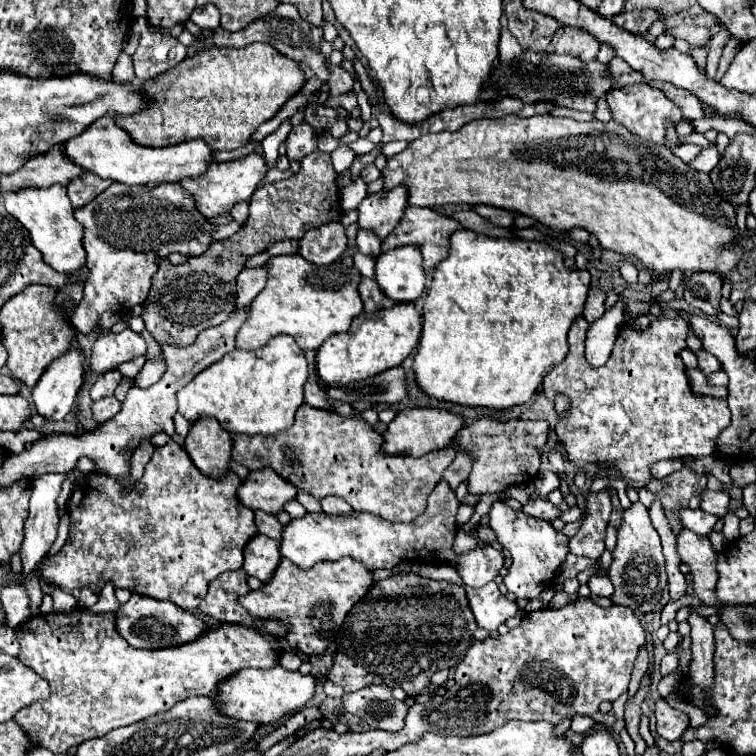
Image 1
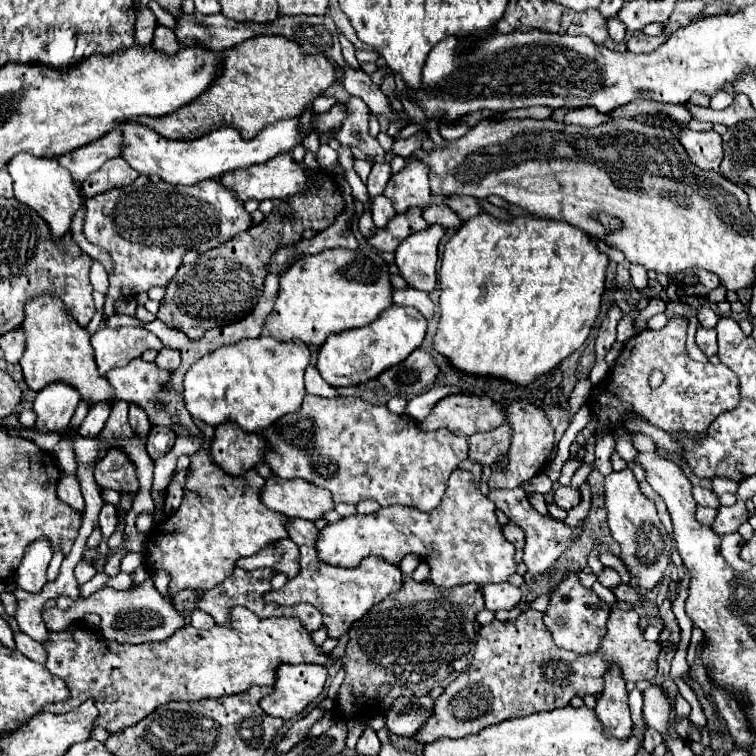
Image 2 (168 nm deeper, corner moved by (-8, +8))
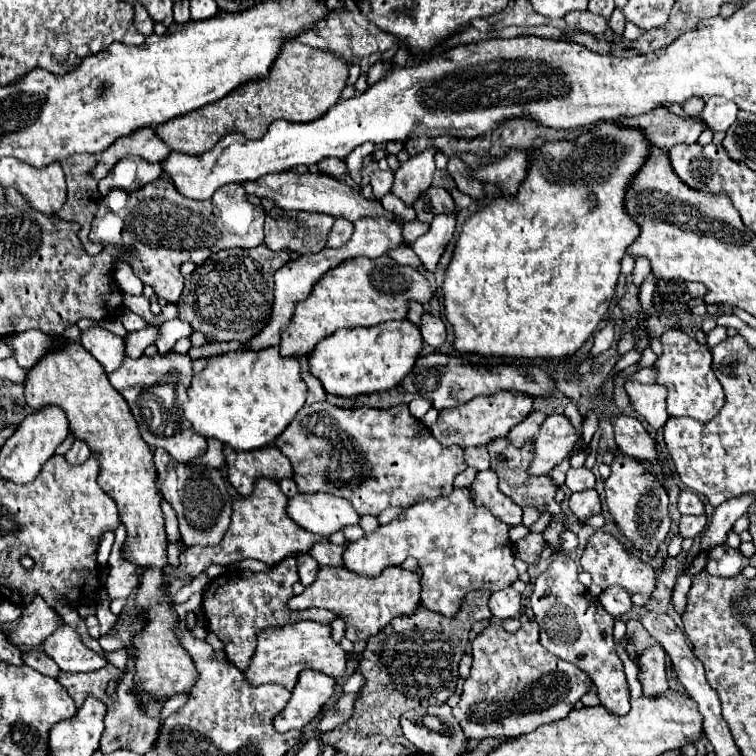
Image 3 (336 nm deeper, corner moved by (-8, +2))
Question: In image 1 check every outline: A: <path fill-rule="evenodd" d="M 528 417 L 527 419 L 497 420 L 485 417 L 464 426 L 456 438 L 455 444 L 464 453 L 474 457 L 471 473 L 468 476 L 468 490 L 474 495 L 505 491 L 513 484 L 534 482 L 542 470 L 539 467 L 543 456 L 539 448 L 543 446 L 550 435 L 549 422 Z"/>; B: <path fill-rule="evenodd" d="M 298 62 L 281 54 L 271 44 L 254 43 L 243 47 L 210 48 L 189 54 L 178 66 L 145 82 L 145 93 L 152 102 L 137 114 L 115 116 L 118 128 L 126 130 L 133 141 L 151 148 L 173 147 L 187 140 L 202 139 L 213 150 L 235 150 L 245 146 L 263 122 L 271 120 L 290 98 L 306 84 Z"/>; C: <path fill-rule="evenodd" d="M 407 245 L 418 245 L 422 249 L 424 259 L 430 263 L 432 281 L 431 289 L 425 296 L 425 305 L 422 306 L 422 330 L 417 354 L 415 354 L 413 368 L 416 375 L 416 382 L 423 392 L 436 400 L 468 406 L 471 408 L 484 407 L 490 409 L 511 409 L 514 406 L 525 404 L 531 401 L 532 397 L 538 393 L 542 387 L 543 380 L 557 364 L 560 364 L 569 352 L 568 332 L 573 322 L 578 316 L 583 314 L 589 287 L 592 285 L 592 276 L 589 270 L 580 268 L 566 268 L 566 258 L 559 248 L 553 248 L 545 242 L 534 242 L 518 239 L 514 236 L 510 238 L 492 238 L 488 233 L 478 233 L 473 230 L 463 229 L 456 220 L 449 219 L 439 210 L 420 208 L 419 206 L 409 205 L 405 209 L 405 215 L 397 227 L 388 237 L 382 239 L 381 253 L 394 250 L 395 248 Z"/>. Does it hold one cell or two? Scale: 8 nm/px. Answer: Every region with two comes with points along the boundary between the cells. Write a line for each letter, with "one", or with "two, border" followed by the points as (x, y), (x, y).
A: one
B: one
C: two, border (461, 227), (448, 238), (448, 249), (445, 257), (431, 269)

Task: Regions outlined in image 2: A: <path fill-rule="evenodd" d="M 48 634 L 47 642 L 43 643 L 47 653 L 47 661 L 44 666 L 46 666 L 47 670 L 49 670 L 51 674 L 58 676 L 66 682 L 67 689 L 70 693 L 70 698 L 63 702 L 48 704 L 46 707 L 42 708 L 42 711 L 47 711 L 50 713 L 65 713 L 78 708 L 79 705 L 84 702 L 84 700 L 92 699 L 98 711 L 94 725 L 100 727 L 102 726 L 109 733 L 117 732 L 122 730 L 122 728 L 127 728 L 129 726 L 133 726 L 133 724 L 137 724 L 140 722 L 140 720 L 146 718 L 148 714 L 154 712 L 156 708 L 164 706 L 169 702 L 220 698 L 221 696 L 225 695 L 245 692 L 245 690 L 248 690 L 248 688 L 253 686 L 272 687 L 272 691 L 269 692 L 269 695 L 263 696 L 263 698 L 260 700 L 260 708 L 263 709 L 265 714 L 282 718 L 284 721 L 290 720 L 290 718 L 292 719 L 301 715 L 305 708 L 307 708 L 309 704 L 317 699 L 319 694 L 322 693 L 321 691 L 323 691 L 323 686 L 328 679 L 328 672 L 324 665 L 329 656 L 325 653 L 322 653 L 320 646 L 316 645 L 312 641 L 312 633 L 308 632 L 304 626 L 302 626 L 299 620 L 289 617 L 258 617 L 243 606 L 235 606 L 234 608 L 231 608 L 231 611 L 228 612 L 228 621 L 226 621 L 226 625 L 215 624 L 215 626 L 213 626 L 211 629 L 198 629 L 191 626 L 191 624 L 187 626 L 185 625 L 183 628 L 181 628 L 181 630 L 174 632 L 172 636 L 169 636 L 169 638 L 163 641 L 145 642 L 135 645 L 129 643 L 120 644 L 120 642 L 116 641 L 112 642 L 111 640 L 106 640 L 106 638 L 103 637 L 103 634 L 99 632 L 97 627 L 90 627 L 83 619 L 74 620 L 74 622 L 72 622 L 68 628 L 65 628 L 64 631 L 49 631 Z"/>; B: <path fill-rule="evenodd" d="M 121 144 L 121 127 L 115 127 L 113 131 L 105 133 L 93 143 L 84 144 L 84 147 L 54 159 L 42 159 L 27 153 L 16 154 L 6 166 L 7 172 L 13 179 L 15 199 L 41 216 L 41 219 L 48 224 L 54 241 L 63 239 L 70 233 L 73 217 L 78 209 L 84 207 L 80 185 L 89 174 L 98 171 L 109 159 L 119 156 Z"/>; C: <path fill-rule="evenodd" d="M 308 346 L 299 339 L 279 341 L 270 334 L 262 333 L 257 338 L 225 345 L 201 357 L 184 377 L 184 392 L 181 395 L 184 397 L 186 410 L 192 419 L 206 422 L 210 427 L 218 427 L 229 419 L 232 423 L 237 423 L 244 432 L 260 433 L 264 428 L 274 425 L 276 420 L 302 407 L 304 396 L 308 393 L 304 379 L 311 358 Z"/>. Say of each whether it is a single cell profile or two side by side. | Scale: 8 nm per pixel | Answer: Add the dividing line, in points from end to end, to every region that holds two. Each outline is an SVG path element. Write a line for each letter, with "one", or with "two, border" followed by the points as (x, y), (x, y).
A: two, border (323, 665), (304, 662), (281, 663), (274, 670), (272, 686)
B: two, border (54, 158), (68, 171), (72, 180), (79, 187)
C: one

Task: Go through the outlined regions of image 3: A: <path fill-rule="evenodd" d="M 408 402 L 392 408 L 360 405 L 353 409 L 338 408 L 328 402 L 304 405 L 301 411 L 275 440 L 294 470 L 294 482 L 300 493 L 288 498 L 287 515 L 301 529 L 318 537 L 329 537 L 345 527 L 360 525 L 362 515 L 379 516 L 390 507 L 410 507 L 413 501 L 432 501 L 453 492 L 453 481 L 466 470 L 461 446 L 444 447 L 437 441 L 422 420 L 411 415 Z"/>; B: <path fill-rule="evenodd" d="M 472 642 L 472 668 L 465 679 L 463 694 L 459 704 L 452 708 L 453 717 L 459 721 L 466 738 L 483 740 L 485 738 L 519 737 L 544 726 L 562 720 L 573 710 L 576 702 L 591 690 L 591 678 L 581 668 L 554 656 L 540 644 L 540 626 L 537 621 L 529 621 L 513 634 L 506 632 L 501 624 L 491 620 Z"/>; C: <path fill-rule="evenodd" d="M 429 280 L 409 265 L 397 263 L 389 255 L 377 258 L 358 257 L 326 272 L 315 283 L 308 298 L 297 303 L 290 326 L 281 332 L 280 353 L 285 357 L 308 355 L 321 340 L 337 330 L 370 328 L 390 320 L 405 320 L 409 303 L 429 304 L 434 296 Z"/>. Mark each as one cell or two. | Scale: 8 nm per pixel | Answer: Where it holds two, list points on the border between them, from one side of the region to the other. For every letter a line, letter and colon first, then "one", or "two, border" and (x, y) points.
A: two, border (300, 493), (325, 492), (344, 497), (350, 501), (352, 507), (361, 515)
B: one
C: one

